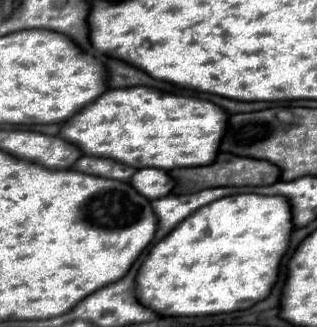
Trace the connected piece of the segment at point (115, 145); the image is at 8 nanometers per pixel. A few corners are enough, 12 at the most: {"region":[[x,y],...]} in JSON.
{"region":[[107,89],[59,137],[135,169],[213,163],[221,107]]}

